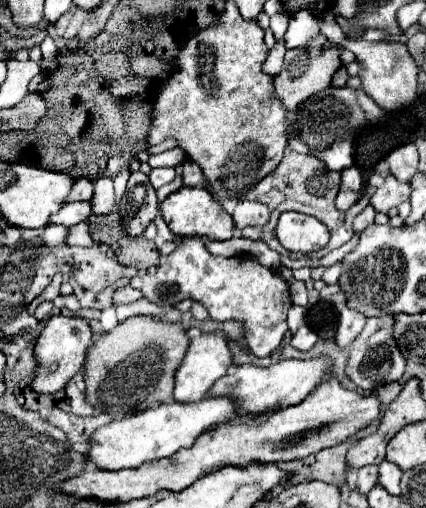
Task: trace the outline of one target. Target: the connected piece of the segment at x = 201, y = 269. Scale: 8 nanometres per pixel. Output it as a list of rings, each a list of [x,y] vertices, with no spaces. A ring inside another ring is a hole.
[[[184,238],[180,246],[166,258],[166,264],[160,264],[150,272],[150,290],[142,290],[142,296],[148,302],[178,304],[184,298],[200,300],[210,316],[218,322],[240,320],[246,328],[246,346],[252,354],[264,358],[270,356],[282,342],[288,326],[286,312],[292,306],[288,296],[288,284],[272,268],[262,266],[250,256],[214,256],[206,250],[200,238]],[[166,284],[170,294],[162,298],[160,286]]]

